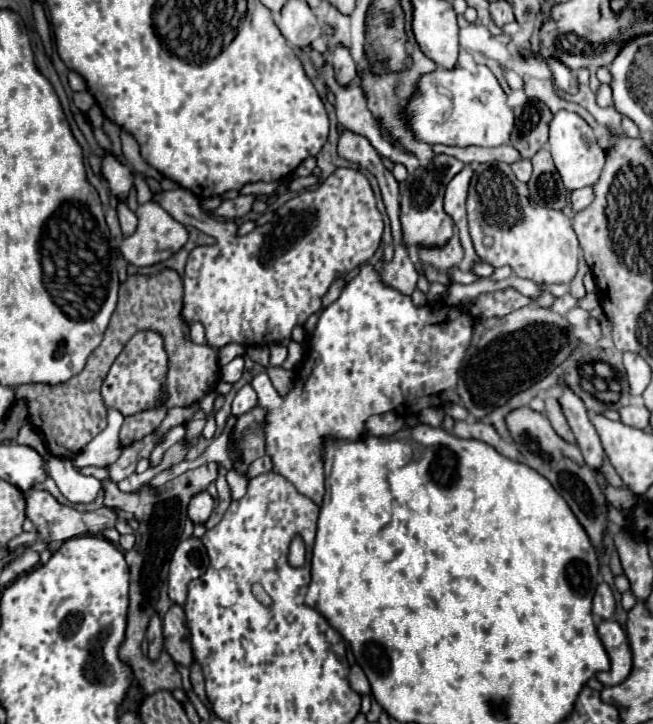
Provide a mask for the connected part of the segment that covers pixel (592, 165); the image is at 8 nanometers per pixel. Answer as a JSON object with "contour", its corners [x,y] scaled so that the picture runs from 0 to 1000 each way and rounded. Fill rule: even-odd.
{"contour":[[[855,153],[842,170],[839,203],[848,217],[848,228],[861,244],[861,253],[870,264],[879,264],[888,258],[904,258],[916,250],[925,222],[928,222],[928,209],[916,200],[916,192],[913,192],[907,175],[888,159],[873,156],[873,153]]]}

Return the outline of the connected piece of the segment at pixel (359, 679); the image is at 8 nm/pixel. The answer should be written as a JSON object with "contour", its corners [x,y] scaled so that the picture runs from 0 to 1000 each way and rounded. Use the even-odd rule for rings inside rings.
{"contour":[[[539,919],[539,924],[536,924],[536,946],[539,946],[539,952],[542,952],[545,957],[551,957],[551,960],[567,957],[567,943],[564,943],[557,927],[554,927],[548,919]]]}

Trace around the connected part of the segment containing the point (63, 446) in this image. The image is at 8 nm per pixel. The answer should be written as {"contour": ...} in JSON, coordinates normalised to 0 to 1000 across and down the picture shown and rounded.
{"contour":[[[248,372],[239,380],[214,380],[214,377],[196,380],[196,385],[184,394],[181,424],[168,441],[159,468],[153,479],[147,479],[147,485],[141,485],[141,490],[135,493],[132,507],[119,518],[113,518],[104,529],[92,529],[86,535],[43,532],[25,537],[25,548],[40,551],[46,568],[46,584],[64,595],[77,628],[110,634],[110,628],[123,626],[150,598],[162,593],[162,559],[156,554],[153,535],[172,501],[187,488],[190,477],[211,457],[239,457],[251,468],[251,482],[257,488],[257,515],[248,540],[254,551],[248,554],[248,559],[221,565],[190,579],[190,587],[184,590],[184,612],[190,617],[239,595],[239,590],[251,581],[257,565],[297,559],[331,535],[337,523],[334,488],[319,477],[294,474],[291,449],[279,438],[279,413],[282,413],[279,383],[266,372]]]}

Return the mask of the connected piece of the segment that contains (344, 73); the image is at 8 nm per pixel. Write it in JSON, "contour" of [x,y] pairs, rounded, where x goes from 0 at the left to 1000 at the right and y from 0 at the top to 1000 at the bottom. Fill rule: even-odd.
{"contour":[[[518,62],[511,68],[511,73],[505,79],[505,87],[508,87],[508,93],[511,93],[515,106],[518,106],[521,115],[530,115],[530,112],[536,112],[545,104],[545,87],[539,81],[536,68],[527,65],[527,62]]]}

